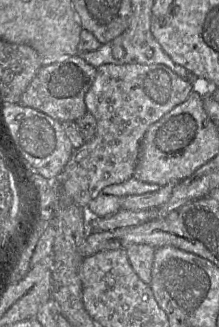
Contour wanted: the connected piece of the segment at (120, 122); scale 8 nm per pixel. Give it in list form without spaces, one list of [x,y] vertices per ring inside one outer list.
[[[104,64],[96,68],[96,76],[95,79],[90,87],[90,89],[87,91],[84,97],[84,102],[86,105],[87,112],[92,114],[96,120],[97,123],[97,130],[94,138],[90,141],[85,141],[85,143],[80,147],[75,149],[72,152],[72,155],[67,162],[67,164],[64,167],[64,170],[61,173],[61,184],[62,184],[62,192],[71,198],[71,200],[77,204],[78,206],[81,206],[83,208],[86,208],[87,205],[90,203],[91,200],[96,198],[101,190],[109,185],[113,184],[120,184],[124,181],[127,181],[131,177],[133,177],[135,167],[137,164],[137,159],[139,156],[140,146],[142,139],[147,131],[147,129],[155,122],[157,122],[159,119],[161,119],[165,114],[170,112],[173,108],[176,106],[182,104],[185,102],[190,94],[193,92],[193,86],[191,84],[191,81],[184,79],[177,74],[175,74],[173,71],[171,71],[168,67],[162,65],[162,64],[154,64],[154,65],[142,65],[142,64],[122,64],[122,65],[116,65],[116,64]]]

